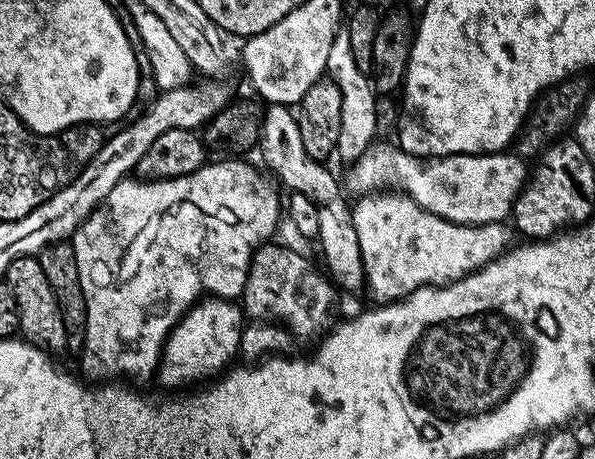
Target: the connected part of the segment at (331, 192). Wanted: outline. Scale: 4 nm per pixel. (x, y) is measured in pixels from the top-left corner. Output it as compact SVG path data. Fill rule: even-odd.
M268 105L264 109L264 127L260 137L258 153L261 153L265 165L289 188L291 192L306 195L312 199L319 209L318 225L319 235L316 238L322 249L324 261L328 267L327 272L333 279L333 282L339 287L348 291L356 291L365 286L365 274L363 259L361 257L358 235L354 229L351 204L347 203L344 195L345 190L335 175L326 170L317 158L305 154L305 148L302 144L301 129L297 125L296 113L287 105Z

